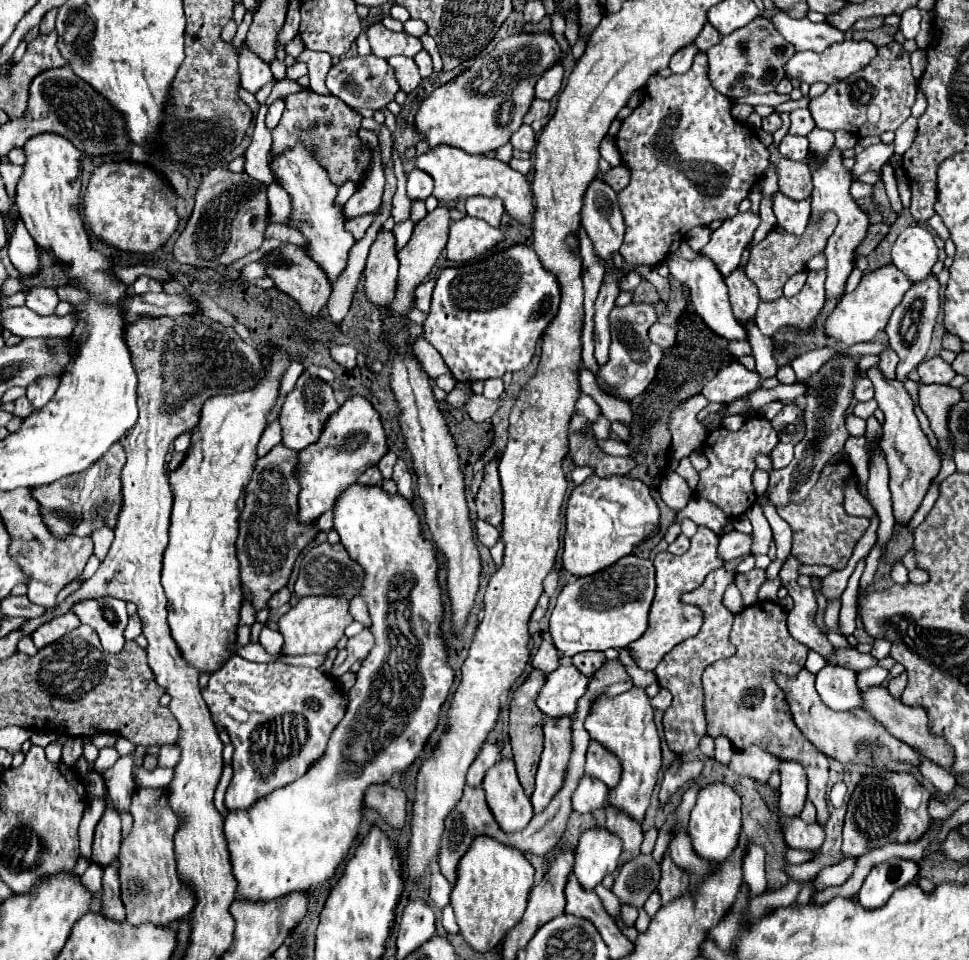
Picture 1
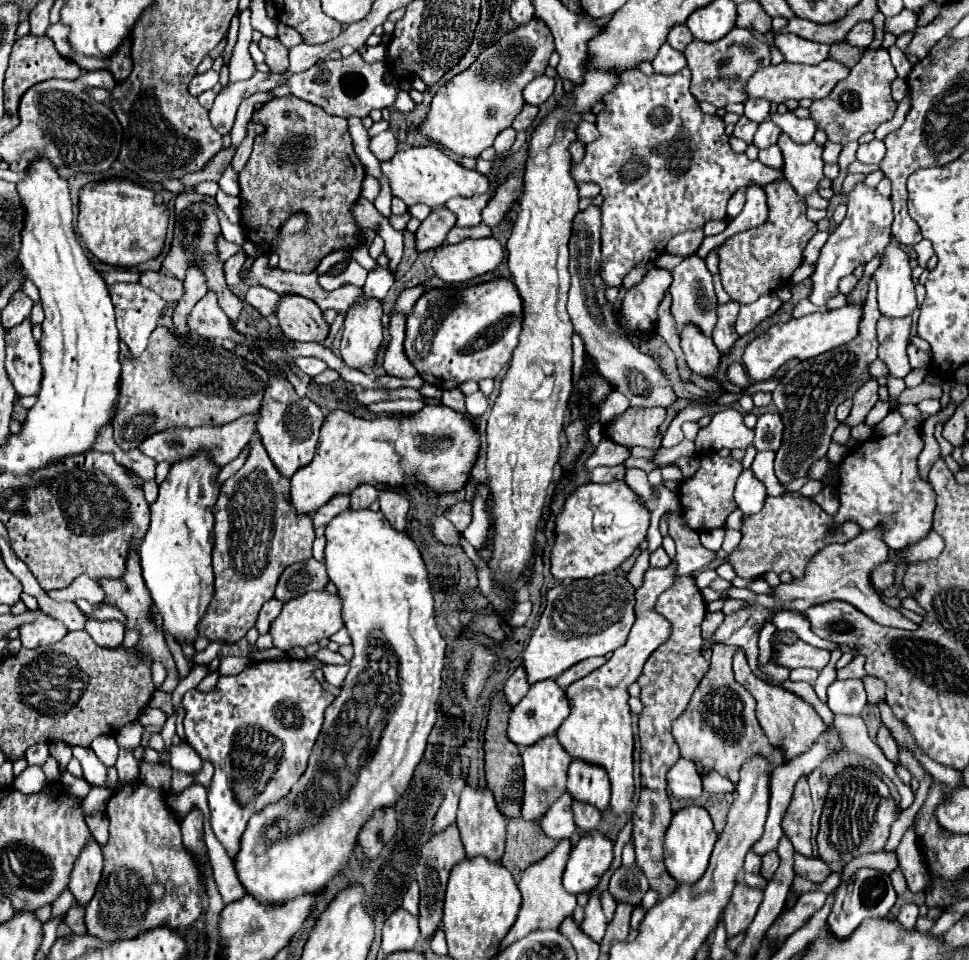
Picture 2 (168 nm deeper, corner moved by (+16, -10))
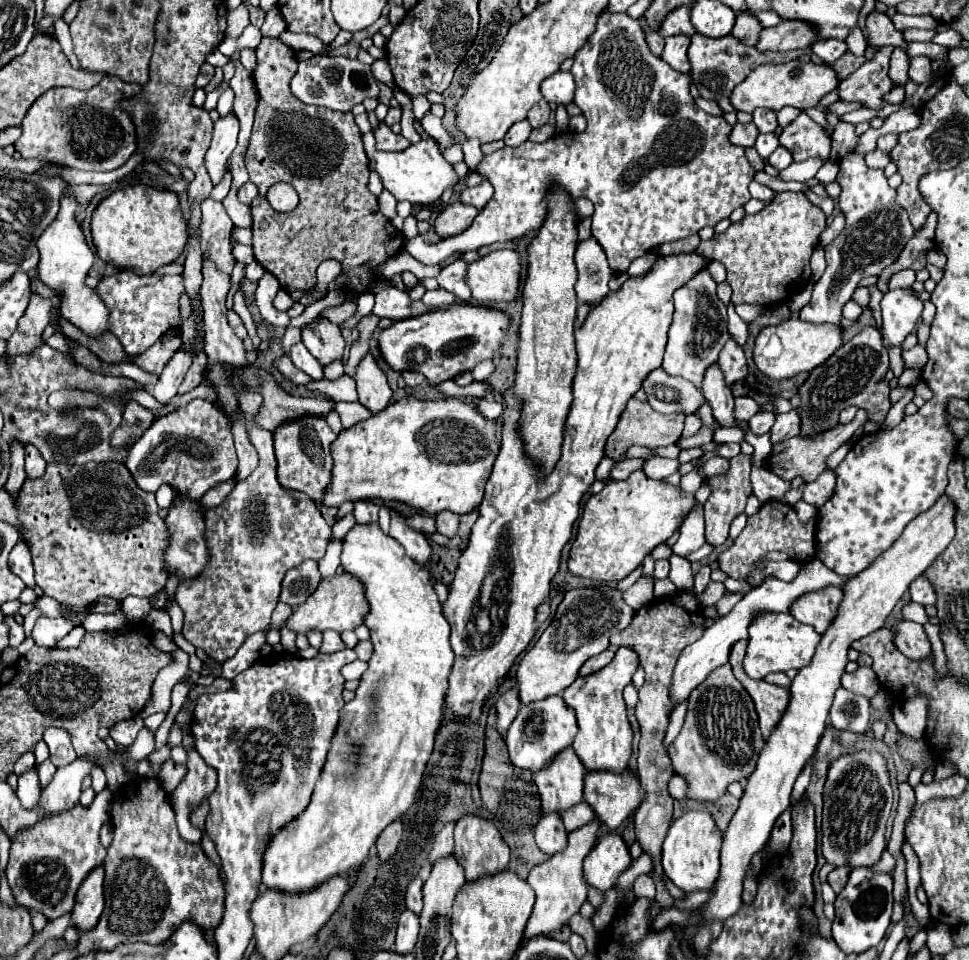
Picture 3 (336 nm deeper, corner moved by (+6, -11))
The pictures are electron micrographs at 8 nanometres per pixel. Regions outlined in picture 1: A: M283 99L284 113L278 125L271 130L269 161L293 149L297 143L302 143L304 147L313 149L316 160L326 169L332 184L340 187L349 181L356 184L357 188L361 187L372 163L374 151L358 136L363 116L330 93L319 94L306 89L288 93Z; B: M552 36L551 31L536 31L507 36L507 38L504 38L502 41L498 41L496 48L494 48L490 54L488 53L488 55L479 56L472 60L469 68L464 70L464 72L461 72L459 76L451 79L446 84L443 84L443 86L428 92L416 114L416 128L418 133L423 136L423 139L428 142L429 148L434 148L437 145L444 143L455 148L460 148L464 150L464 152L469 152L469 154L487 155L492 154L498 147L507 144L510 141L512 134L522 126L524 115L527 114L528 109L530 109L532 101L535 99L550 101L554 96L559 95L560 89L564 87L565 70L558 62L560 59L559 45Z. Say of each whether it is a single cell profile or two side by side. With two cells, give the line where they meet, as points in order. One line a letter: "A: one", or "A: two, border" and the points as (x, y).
A: one
B: two, border (557, 62), (535, 83), (535, 98)

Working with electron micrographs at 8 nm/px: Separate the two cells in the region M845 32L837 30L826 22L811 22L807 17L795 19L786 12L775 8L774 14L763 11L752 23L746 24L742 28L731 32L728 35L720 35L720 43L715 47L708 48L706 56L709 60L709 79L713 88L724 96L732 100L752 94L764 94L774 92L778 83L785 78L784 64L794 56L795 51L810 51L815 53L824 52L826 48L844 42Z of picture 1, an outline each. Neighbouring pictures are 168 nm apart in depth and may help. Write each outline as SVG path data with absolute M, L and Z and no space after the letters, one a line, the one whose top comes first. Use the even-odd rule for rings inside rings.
M775 8L773 15L768 11L763 11L762 15L772 21L776 31L792 44L795 51L820 53L834 44L844 42L845 39L845 32L826 22L815 24L807 17L795 19L779 8Z
M758 15L752 23L731 32L728 35L720 35L720 43L708 48L706 56L709 60L709 79L713 88L732 100L752 94L764 94L774 92L778 83L785 78L784 64L794 56L795 48L792 47L780 32L776 31L774 24L764 15Z

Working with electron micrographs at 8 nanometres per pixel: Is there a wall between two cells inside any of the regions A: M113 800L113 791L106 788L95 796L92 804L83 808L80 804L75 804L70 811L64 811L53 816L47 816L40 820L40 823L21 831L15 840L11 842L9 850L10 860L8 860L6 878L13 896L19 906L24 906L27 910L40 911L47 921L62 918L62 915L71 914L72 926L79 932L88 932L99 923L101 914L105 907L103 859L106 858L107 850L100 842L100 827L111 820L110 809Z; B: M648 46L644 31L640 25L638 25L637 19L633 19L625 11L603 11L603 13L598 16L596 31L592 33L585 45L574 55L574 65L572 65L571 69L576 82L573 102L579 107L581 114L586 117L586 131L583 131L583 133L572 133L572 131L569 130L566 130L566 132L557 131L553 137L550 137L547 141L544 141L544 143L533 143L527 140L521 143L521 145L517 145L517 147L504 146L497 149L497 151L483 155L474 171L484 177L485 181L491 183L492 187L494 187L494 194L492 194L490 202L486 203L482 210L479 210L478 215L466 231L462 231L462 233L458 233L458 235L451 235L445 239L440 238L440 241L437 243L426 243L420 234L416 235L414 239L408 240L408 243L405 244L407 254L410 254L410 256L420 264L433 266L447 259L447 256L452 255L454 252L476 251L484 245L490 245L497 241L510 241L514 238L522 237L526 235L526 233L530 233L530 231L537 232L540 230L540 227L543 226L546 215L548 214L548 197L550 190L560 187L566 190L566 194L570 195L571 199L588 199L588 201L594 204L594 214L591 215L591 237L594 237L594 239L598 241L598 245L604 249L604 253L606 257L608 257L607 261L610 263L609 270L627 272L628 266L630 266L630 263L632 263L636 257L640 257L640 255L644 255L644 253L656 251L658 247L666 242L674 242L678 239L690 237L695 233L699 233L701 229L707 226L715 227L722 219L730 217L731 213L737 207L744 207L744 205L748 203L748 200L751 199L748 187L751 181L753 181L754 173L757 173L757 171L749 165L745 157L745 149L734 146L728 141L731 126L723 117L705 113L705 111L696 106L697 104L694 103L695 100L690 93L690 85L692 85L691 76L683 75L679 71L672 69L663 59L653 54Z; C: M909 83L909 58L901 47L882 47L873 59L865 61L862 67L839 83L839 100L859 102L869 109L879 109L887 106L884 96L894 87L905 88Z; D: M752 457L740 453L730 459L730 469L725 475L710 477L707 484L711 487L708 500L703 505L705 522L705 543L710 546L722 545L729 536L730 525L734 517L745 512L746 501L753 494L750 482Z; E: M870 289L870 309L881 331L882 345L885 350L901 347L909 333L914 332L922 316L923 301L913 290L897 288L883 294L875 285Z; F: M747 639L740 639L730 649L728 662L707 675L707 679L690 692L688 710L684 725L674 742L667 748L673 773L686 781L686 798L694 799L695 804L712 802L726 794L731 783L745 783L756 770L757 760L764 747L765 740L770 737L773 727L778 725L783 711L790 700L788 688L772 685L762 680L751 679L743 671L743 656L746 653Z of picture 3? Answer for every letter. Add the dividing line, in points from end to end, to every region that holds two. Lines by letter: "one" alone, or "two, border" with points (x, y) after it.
A: two, border (100, 866), (98, 865), (78, 887), (71, 913)
B: one
C: two, border (894, 47), (890, 55), (888, 67), (888, 75), (894, 86)
D: one
E: two, border (884, 294), (879, 303), (881, 308), (881, 330)
F: two, border (727, 663), (730, 665), (733, 676), (751, 698), (757, 715), (759, 731), (764, 740)

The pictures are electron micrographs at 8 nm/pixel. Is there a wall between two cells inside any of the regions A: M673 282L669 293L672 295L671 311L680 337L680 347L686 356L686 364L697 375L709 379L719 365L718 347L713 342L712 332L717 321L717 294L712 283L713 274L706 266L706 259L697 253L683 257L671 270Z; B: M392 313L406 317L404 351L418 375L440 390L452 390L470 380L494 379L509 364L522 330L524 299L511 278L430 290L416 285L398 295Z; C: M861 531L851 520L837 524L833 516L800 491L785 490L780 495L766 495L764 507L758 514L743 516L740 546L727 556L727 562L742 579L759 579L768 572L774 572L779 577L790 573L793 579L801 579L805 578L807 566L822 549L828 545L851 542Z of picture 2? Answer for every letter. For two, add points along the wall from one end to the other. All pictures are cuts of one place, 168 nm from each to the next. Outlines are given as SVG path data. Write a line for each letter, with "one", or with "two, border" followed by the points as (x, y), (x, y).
A: two, border (678, 332), (689, 321), (692, 321), (710, 335)
B: two, border (425, 290), (413, 304), (406, 317)
C: one

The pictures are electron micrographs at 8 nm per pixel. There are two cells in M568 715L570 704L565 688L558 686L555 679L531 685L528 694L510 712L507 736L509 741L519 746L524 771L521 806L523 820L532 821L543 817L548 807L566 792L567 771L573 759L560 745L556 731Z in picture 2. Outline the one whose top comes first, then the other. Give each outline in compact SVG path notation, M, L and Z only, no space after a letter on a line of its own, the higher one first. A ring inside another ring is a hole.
M555 679L543 680L531 685L528 694L518 702L510 712L507 736L509 741L517 743L519 747L534 745L540 738L556 735L558 727L570 715L570 704L565 688L556 684Z
M556 735L540 738L534 745L519 747L519 752L522 755L524 771L521 817L526 821L537 820L566 792L567 771L573 759L560 745Z

